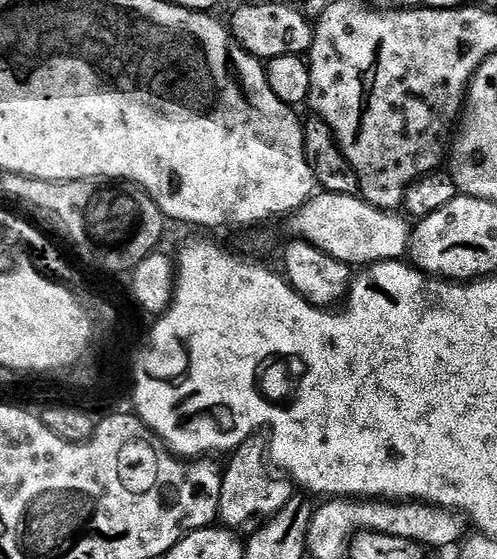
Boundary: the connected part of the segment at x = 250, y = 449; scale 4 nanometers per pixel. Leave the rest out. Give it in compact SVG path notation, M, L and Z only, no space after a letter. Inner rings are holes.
M257 434L245 440L231 453L222 482L218 520L223 527L236 534L253 534L259 531L294 499L293 485L279 475L276 477L268 473L270 464L266 459L266 440L262 437L263 435ZM244 496L248 496L248 500L244 500Z

